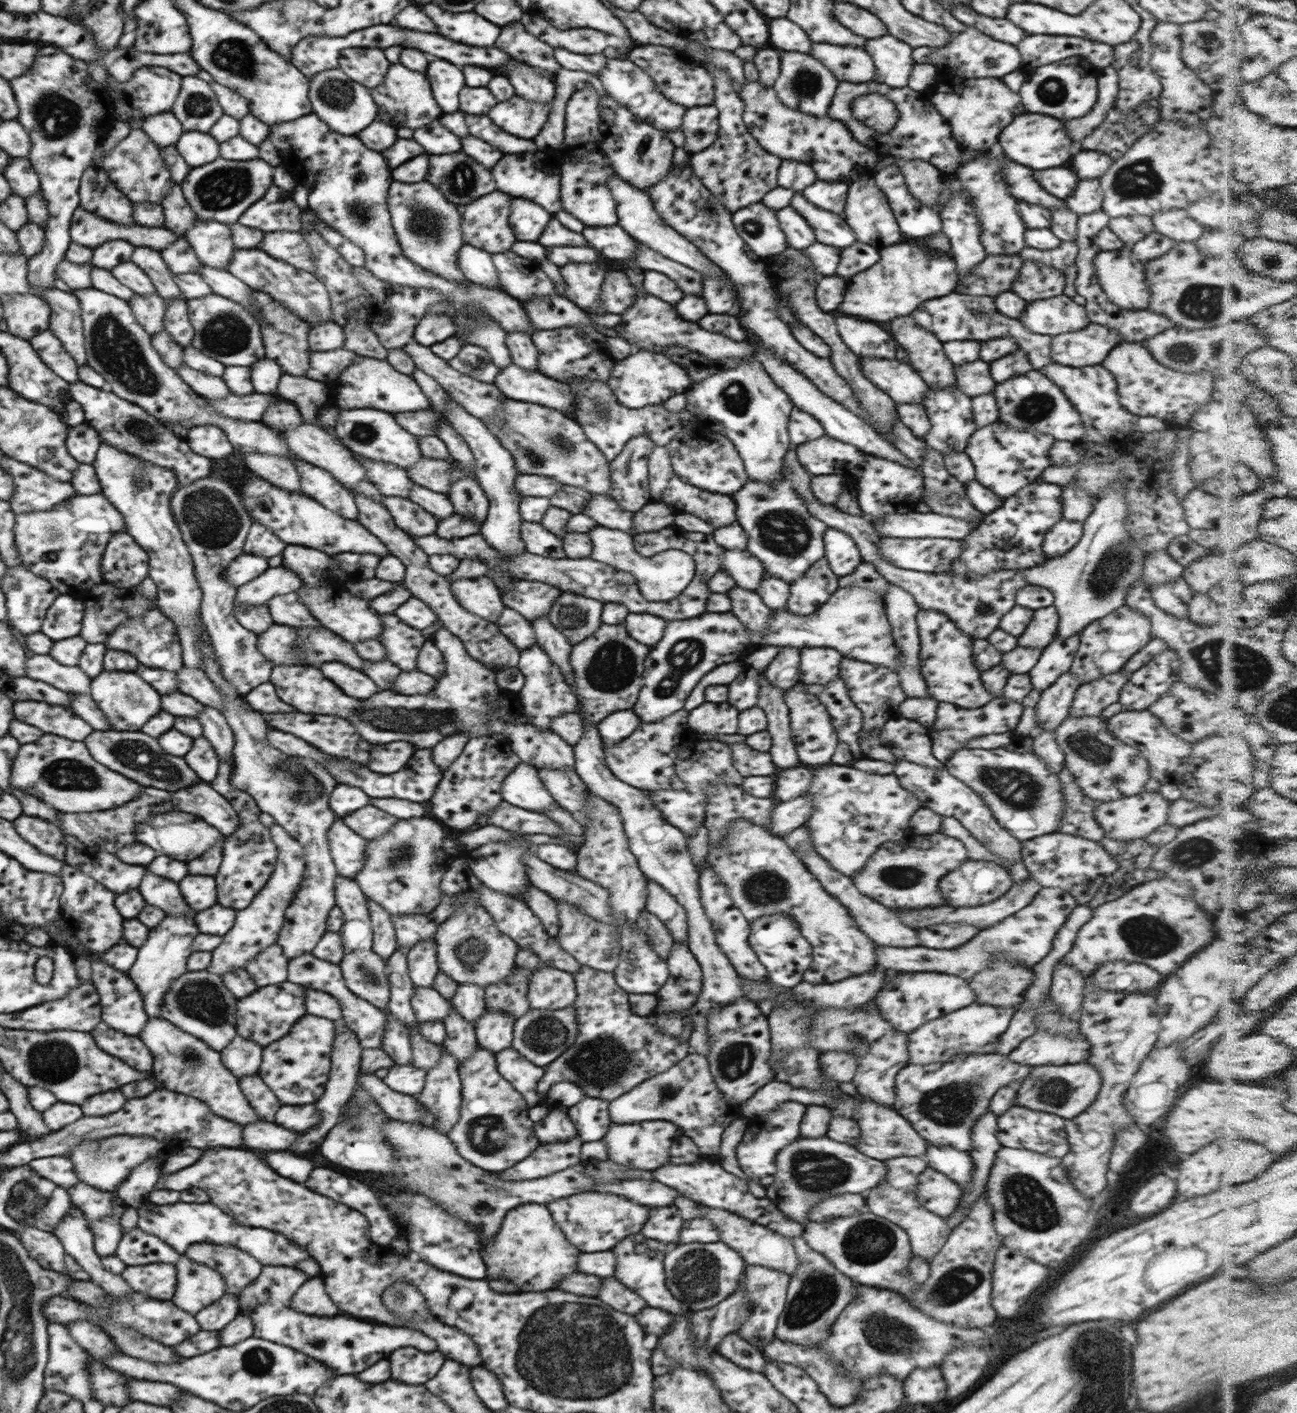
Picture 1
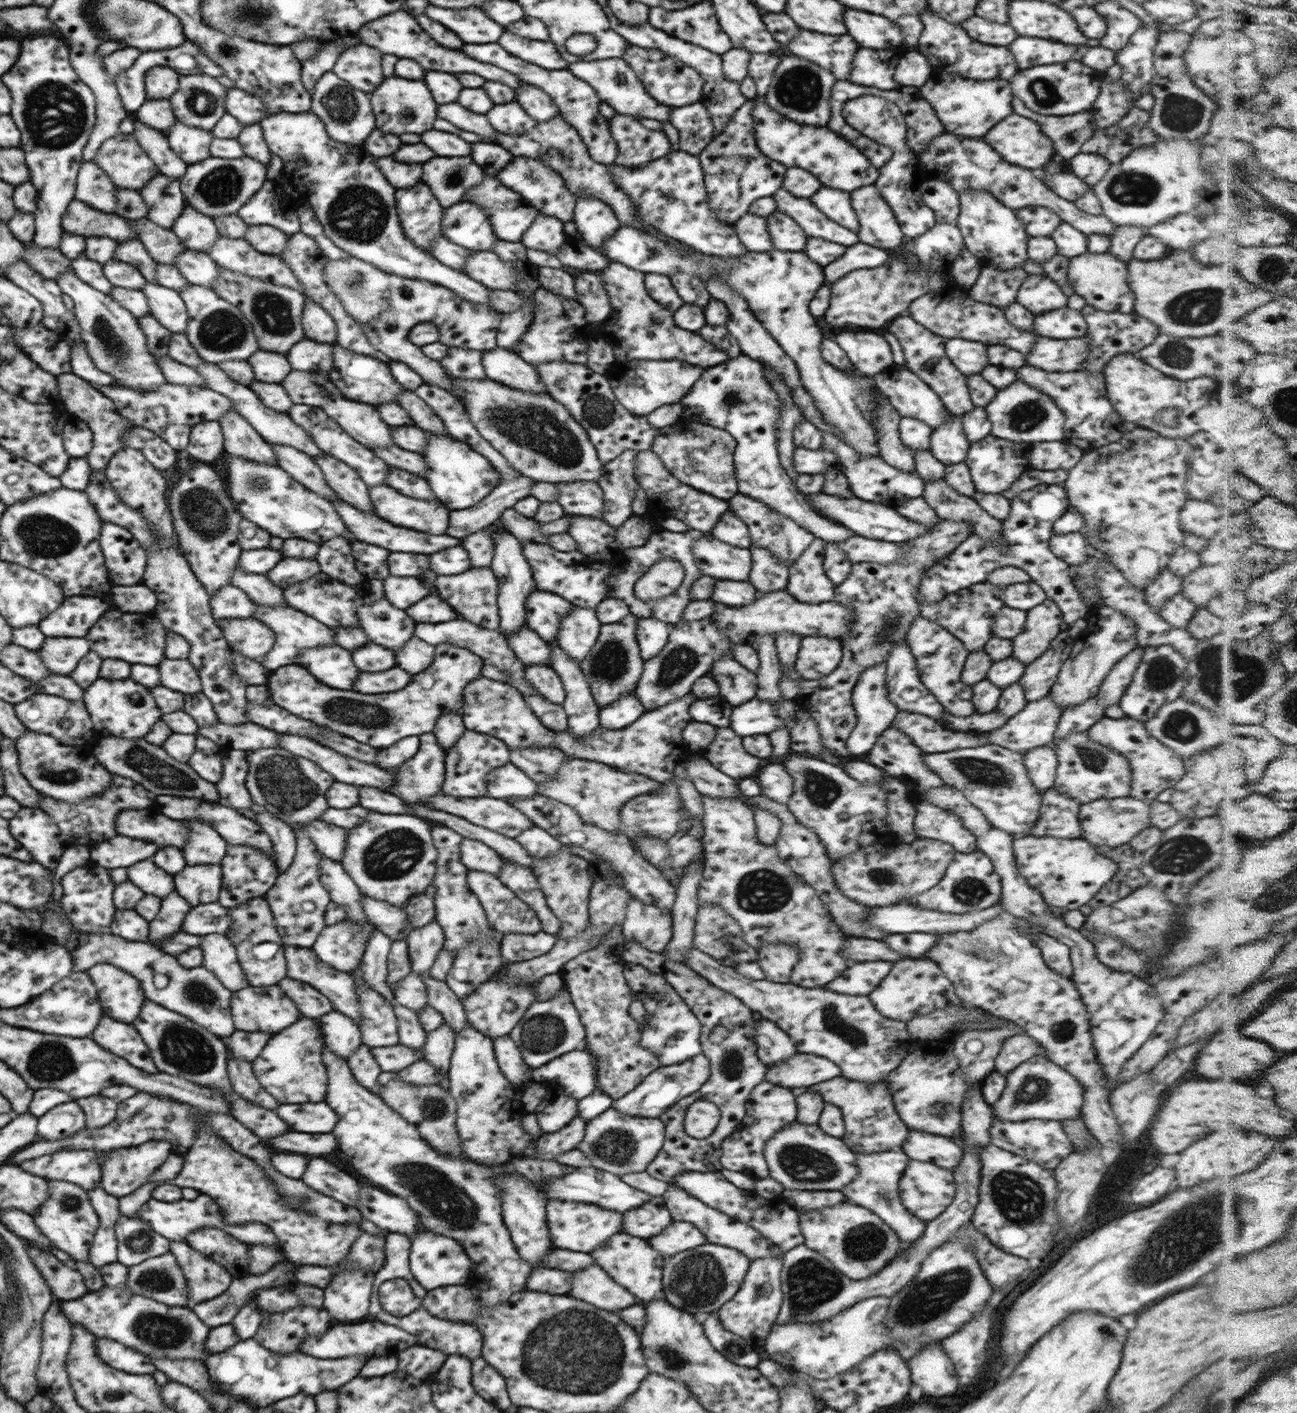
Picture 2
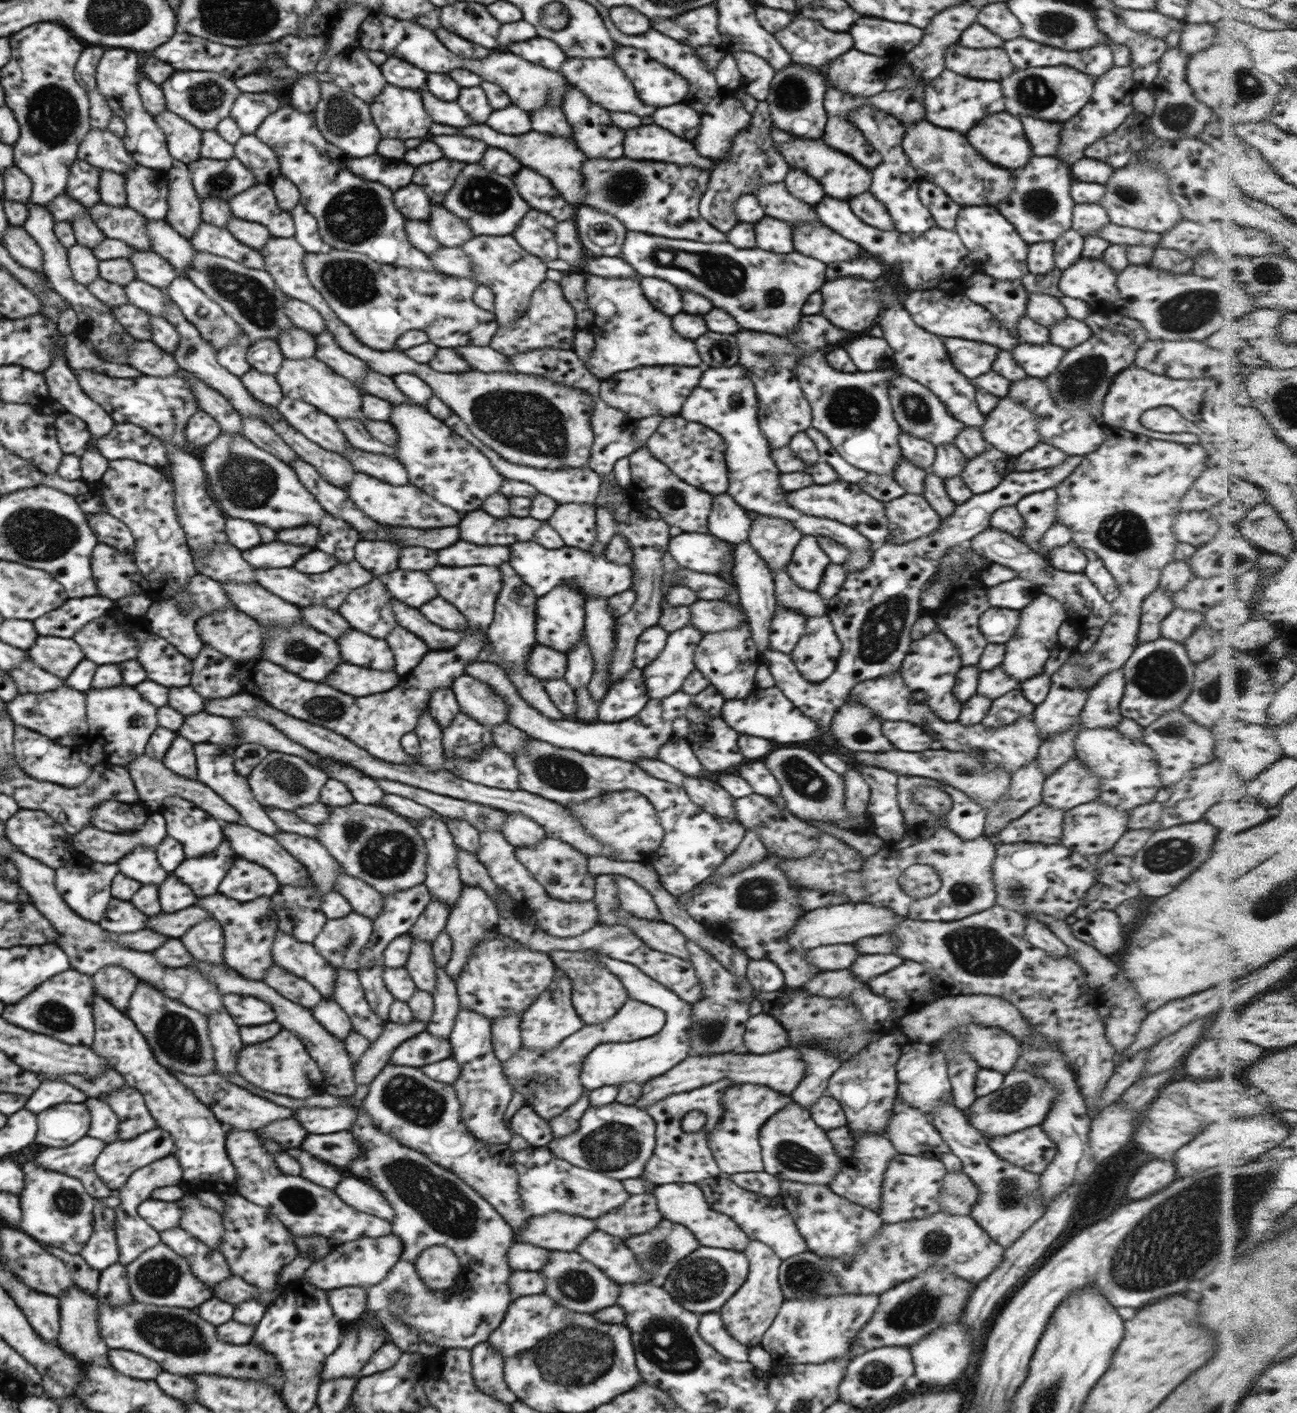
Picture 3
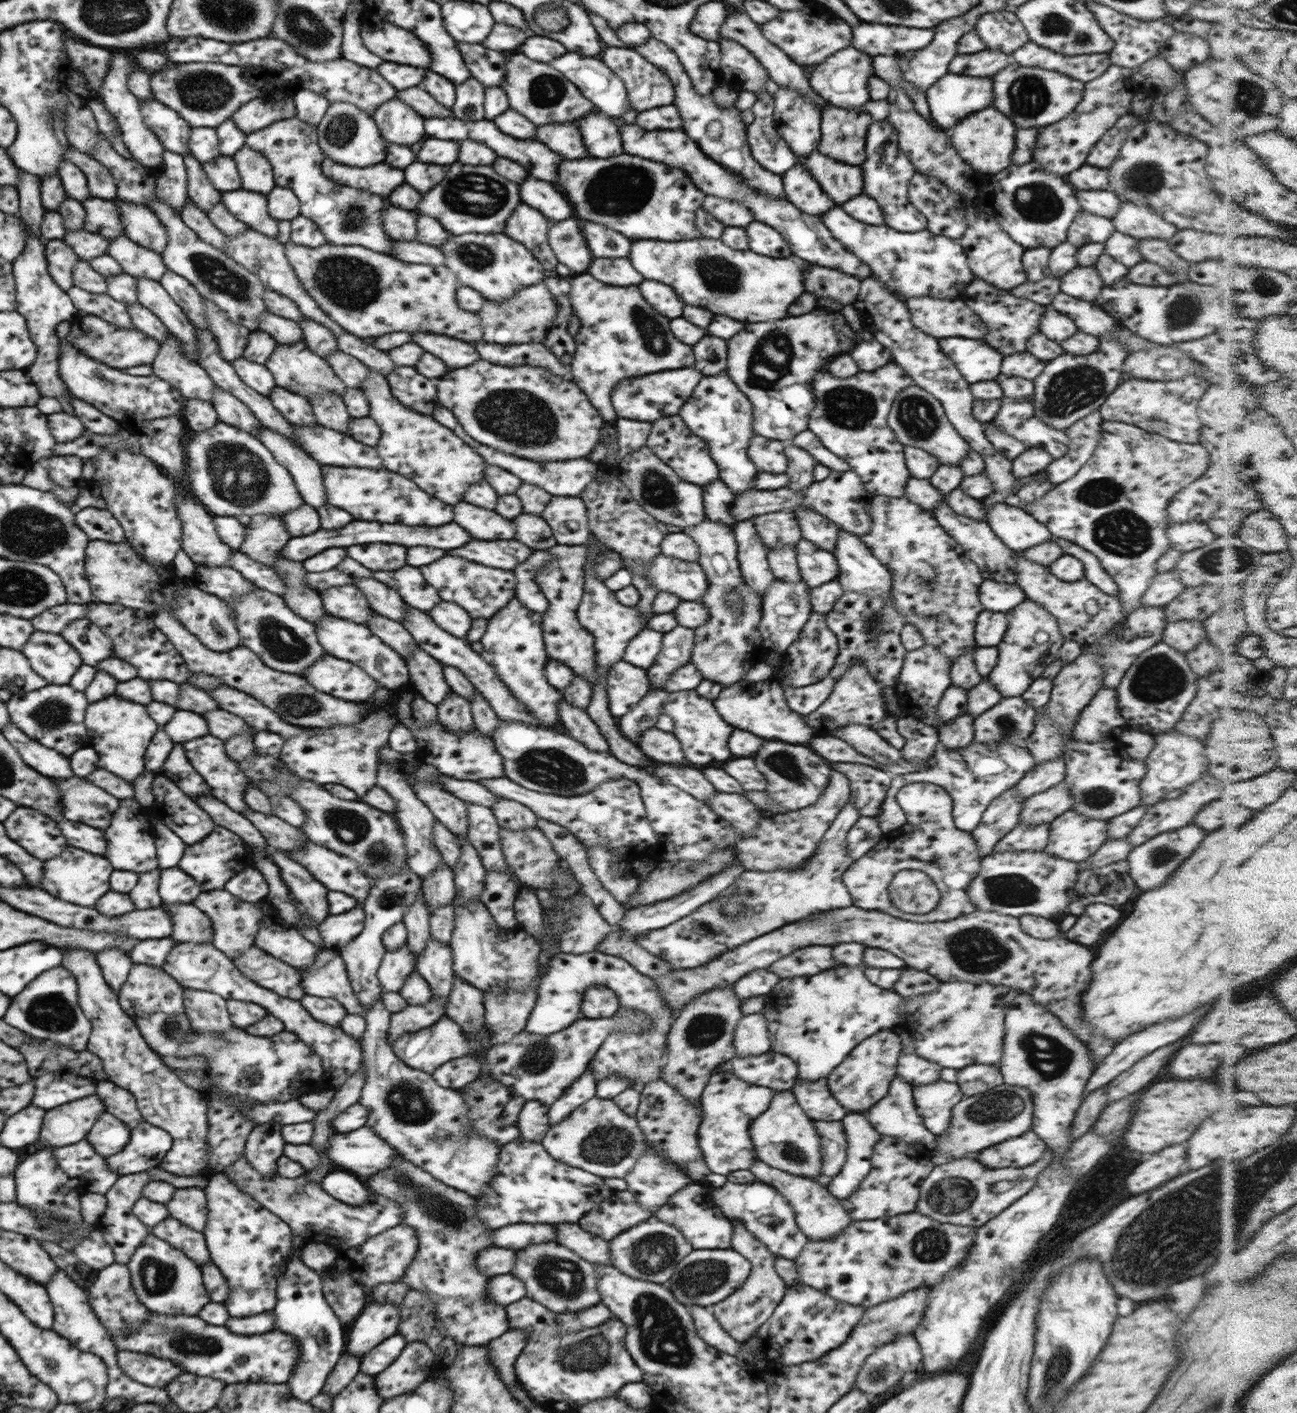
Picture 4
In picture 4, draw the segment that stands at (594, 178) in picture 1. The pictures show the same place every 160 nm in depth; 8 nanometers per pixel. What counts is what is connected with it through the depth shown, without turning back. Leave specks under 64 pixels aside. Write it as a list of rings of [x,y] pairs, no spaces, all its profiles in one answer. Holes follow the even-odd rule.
[[[580,221],[580,225],[594,258],[628,258],[633,241],[626,236],[590,221]]]

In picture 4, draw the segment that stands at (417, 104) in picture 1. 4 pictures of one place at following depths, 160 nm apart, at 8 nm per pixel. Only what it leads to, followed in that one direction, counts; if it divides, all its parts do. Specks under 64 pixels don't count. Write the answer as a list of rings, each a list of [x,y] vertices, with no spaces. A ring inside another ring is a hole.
[[[391,98],[370,115],[378,125],[382,138],[391,144],[412,146],[426,136],[424,118],[420,118],[399,98]]]

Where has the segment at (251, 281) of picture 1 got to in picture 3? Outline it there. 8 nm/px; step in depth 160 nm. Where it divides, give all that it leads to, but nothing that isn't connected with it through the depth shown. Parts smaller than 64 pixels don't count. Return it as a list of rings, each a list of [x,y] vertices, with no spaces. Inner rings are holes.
[[[203,221],[189,241],[197,251],[229,258],[252,270],[266,270],[259,251],[236,240],[226,228],[218,228]]]

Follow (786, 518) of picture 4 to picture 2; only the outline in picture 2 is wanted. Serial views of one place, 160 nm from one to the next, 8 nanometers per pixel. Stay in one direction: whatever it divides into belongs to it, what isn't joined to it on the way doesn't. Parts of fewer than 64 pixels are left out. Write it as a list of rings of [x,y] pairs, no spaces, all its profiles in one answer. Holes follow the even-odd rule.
[[[749,546],[752,557],[752,568],[749,581],[755,586],[758,594],[781,591],[787,588],[789,566],[782,559],[776,558],[767,548]]]

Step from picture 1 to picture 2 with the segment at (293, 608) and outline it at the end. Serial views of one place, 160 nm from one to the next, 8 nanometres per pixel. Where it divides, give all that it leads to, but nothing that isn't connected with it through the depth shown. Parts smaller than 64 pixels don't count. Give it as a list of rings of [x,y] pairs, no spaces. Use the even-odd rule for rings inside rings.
[[[238,566],[229,581],[230,585],[243,590],[256,605],[273,607],[286,603],[283,589],[278,588],[266,575],[247,573]]]

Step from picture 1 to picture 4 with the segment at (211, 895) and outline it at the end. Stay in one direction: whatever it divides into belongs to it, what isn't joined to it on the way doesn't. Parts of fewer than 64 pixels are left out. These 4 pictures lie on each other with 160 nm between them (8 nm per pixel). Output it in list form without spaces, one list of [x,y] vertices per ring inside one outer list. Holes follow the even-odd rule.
[[[214,825],[214,830],[206,838],[196,844],[186,845],[177,867],[199,882],[202,891],[208,892],[223,889],[231,878],[249,866],[254,866],[250,846],[229,828]]]

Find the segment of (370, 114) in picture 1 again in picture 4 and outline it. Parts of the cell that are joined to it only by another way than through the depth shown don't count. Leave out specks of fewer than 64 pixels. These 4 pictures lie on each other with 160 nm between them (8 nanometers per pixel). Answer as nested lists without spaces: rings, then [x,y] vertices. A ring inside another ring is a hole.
[[[349,102],[330,104],[322,120],[316,126],[320,149],[327,158],[350,167],[366,168],[386,158],[388,144],[371,115]]]

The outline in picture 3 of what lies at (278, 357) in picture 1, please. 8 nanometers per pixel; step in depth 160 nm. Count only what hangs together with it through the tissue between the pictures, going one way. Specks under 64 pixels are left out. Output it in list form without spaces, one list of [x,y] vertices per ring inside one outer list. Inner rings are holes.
[[[196,249],[193,250],[193,261],[189,270],[190,272],[186,269],[184,277],[217,302],[242,327],[251,342],[263,338],[277,342],[279,332],[292,325],[283,311],[283,304],[289,296],[276,287],[274,279],[265,270],[252,270],[229,258]]]

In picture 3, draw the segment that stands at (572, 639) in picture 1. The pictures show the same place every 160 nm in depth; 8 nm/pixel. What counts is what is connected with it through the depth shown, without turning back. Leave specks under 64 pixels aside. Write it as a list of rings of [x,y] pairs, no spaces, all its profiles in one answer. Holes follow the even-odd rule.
[[[582,630],[582,637],[576,643],[576,647],[570,649],[565,655],[567,670],[564,679],[570,685],[570,689],[575,692],[580,687],[587,687],[592,680],[594,659],[592,659],[592,653],[590,653],[584,630]]]

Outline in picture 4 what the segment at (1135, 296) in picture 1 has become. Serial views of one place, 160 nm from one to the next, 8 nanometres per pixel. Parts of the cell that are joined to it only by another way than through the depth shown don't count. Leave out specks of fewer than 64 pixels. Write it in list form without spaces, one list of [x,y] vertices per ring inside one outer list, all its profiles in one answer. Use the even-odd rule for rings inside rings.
[[[1078,265],[1060,279],[1060,291],[1074,298],[1094,302],[1099,296],[1102,288],[1107,284],[1102,283],[1100,273],[1095,267]]]

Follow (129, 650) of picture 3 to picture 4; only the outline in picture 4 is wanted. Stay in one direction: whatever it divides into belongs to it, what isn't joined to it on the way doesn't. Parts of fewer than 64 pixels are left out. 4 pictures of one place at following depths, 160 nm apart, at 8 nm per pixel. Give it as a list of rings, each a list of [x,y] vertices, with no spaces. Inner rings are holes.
[[[87,617],[70,621],[60,635],[80,654],[83,664],[96,666],[98,662],[114,657],[112,640]]]

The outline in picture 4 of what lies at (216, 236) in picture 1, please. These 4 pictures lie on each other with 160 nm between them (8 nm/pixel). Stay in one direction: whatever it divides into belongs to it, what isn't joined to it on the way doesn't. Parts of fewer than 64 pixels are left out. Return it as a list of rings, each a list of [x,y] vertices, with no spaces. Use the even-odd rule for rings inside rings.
[[[165,150],[162,156],[162,164],[154,168],[159,172],[156,178],[155,196],[170,206],[176,214],[181,215],[184,204],[190,202],[188,195],[188,176],[183,156]]]

